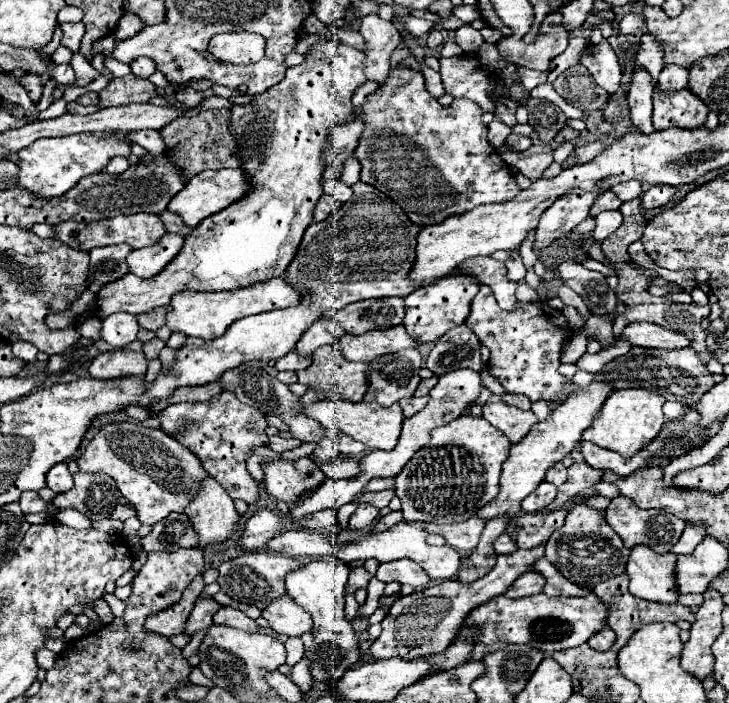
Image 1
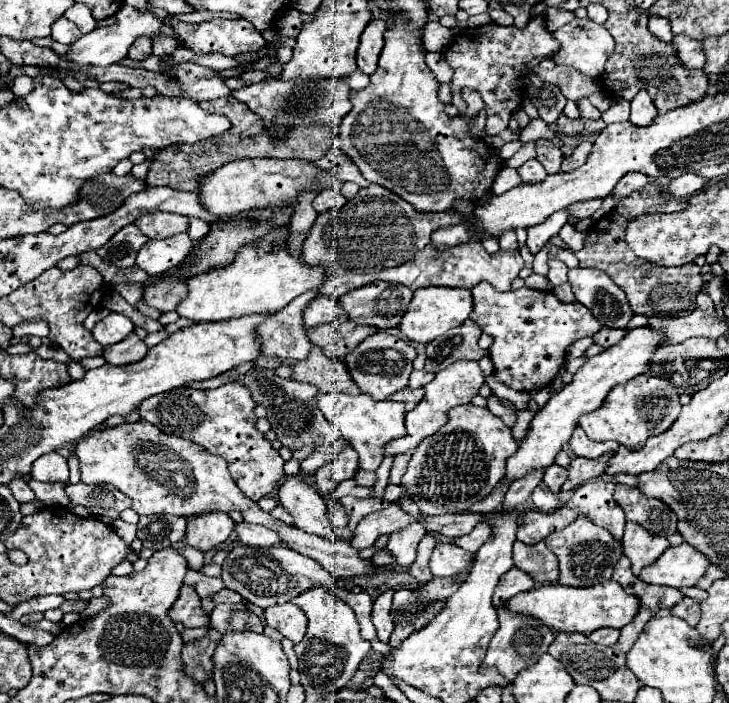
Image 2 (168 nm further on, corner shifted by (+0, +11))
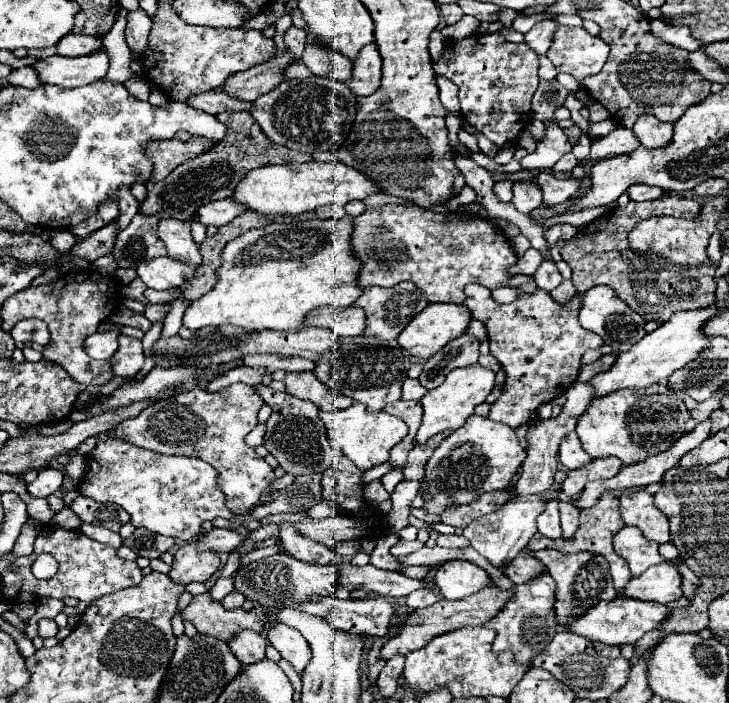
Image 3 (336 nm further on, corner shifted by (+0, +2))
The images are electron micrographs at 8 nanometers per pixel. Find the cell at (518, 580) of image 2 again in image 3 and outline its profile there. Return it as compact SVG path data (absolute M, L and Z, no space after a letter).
M491 588L491 590L481 590L477 594L471 594L463 600L445 600L441 598L439 602L435 602L433 606L427 606L423 610L415 610L409 620L407 620L407 626L403 628L401 634L393 636L383 648L381 648L381 658L389 660L393 654L409 654L413 650L419 650L423 648L435 634L443 634L447 630L455 630L455 628L463 628L463 626L481 626L485 624L487 620L495 618L497 612L513 598L513 588L507 588L507 590L501 590L501 588Z

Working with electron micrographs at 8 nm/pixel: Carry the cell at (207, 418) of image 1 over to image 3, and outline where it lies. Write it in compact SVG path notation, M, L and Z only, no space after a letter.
M231 384L215 394L199 388L183 392L147 406L135 418L123 420L109 436L135 442L147 450L155 450L169 456L197 456L221 474L221 490L227 496L227 506L237 516L249 514L261 496L271 490L275 482L275 468L271 468L251 446L245 444L245 436L257 426L257 412L263 406L253 386Z

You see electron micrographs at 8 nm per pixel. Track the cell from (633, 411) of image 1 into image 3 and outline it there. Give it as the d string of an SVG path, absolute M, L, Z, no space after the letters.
M663 384L649 388L625 388L605 398L595 398L577 420L577 436L583 450L593 458L617 456L625 464L643 462L647 456L665 452L685 432L689 410L683 400Z

